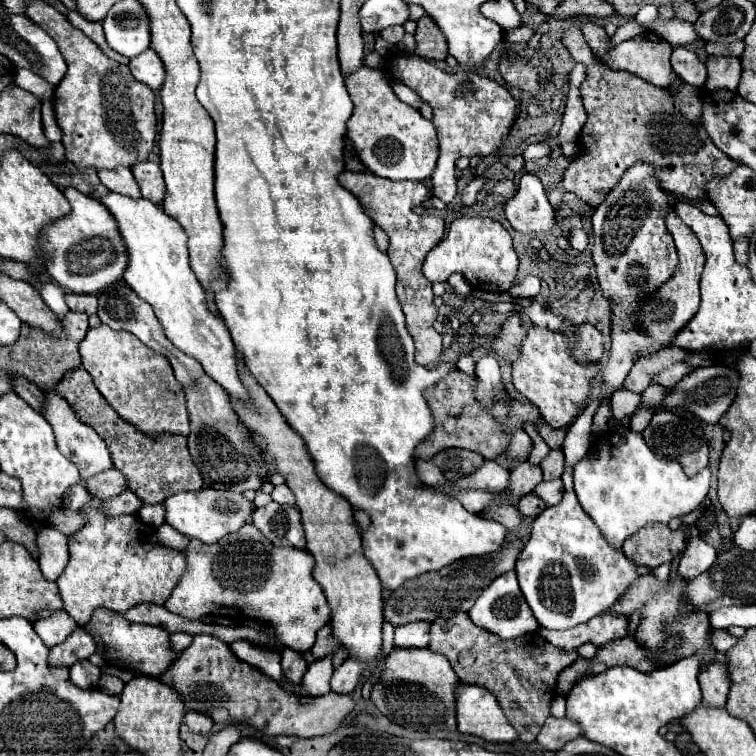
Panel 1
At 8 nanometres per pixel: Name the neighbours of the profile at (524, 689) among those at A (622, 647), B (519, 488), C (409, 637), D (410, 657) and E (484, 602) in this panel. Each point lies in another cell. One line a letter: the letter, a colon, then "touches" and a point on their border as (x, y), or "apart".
A: touches (561, 671)
B: apart
C: touches (428, 634)
D: touches (447, 661)
E: touches (495, 633)

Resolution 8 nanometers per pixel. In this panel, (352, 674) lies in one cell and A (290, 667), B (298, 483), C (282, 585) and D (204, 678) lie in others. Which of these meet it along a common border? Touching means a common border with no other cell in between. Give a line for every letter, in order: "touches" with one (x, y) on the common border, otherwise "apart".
A: apart
B: touches (358, 659)
C: apart
D: touches (340, 692)

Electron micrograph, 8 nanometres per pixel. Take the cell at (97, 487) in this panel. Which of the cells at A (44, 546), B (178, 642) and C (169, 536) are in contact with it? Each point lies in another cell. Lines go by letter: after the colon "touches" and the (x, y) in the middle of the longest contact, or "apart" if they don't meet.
A: apart
B: apart
C: apart

